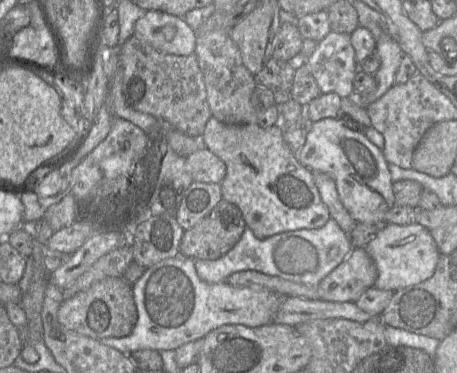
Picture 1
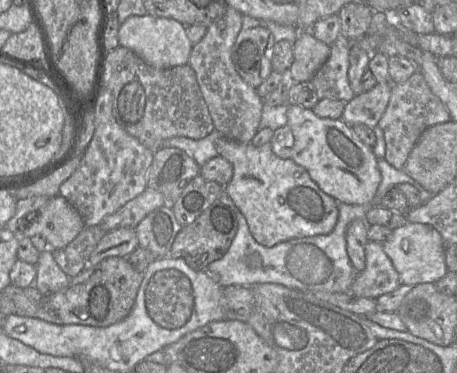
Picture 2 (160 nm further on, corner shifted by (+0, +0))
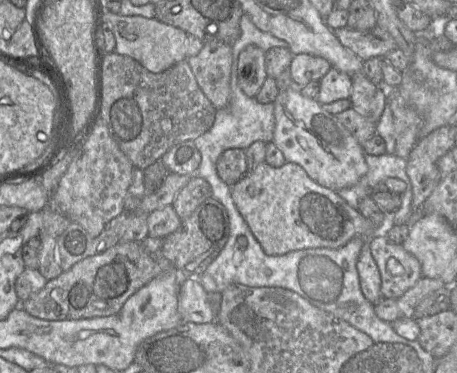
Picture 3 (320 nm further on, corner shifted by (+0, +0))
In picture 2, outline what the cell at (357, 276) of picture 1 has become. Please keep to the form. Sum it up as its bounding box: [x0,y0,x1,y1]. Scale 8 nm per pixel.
[350,241,401,299]

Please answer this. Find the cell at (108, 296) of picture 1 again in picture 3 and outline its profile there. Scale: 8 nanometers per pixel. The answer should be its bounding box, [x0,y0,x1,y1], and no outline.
[20,242,173,321]

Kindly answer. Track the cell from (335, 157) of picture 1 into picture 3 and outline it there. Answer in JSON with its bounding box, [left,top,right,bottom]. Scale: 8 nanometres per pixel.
[272,84,367,191]

